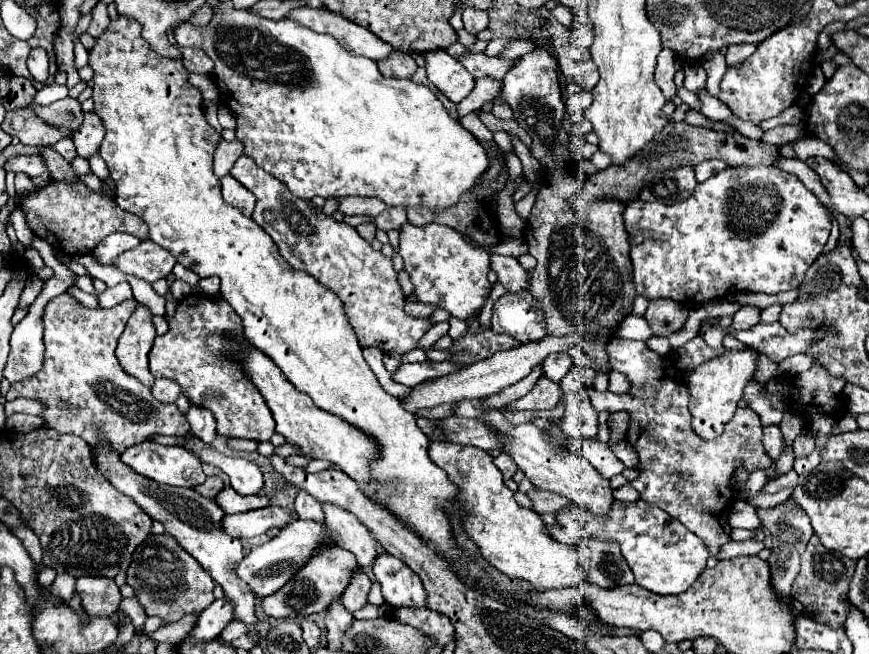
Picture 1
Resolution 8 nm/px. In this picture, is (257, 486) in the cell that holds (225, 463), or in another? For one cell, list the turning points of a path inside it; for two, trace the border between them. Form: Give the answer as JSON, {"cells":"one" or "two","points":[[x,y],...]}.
{"cells":"one","points":[[246,478]]}

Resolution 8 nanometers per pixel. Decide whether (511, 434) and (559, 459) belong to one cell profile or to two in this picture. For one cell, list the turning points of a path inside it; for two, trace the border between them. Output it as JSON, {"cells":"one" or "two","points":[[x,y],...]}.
{"cells":"one","points":[[535,444]]}

